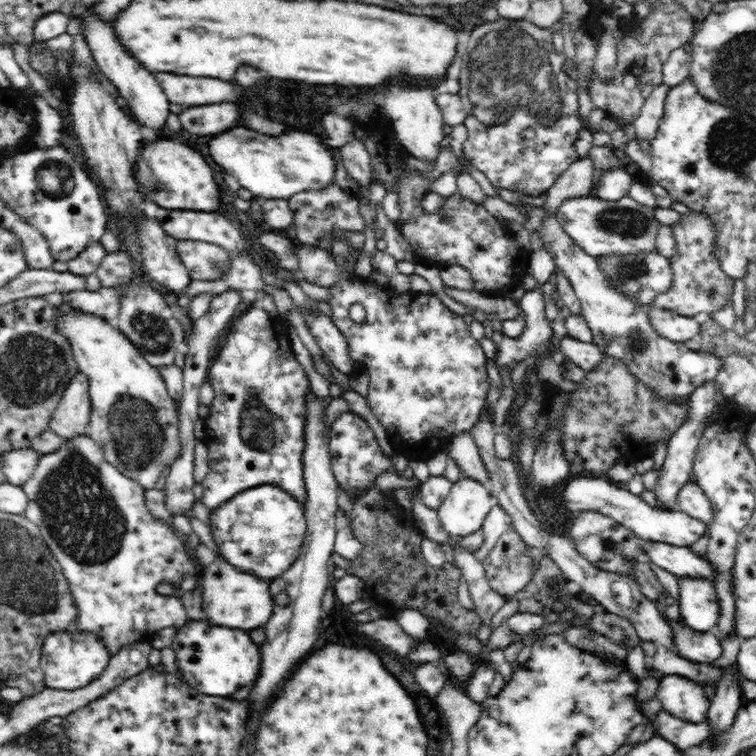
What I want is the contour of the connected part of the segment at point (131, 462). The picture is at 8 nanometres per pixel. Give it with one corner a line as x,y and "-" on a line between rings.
62,301
58,309
62,312
59,323
67,341
71,343
71,354
77,362
77,370
89,379
91,418
87,436
100,445
106,461
121,474
139,482
147,490
154,489
162,470
170,467
180,457
182,450
178,400
168,395
159,368
152,366
120,329
113,328
105,318
72,309
66,301

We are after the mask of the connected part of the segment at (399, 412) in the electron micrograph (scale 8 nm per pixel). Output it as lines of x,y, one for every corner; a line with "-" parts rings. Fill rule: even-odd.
331,255
331,257
341,270
347,272
347,275
340,277
332,286
327,287
329,297
326,301
330,304
330,310
332,311
332,315
329,317
348,341
349,357
356,364
354,370
357,371
361,369
370,376
367,404
372,410
372,414
378,419
378,422
386,429
388,436
392,436
392,438
402,438
404,446
409,444
409,448
416,448
418,450
418,459
422,458
426,460
429,455
446,449
447,444
454,435
471,433
479,415
484,410
484,404
489,393
488,391
492,386
492,380
488,377
488,373
486,373
486,360
488,358
484,355
479,341
470,335
470,331
468,330
469,326
466,325
466,322
462,319
463,316
450,311
435,294
420,294
412,290
401,293
394,288
388,287
380,289
380,287
374,287
372,283
364,283
366,277
358,277
353,272
354,260
344,260
344,257
337,257
336,255
-
352,304
362,304
365,308
366,316
362,323
356,323
350,319
350,306
352,306

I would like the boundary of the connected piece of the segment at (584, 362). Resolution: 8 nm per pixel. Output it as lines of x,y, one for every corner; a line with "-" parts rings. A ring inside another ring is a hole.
565,336
557,338
556,343
560,350
564,352
564,356
584,371
595,369
604,356
604,351
598,348
594,342
584,342

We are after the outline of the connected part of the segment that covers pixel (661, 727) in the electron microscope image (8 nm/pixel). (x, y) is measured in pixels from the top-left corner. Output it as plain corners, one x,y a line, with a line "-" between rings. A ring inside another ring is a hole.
661,709
656,716
658,733
668,742
675,743
675,746
682,751
701,745
706,739
710,739
710,734
712,734
708,720
691,723
680,720

